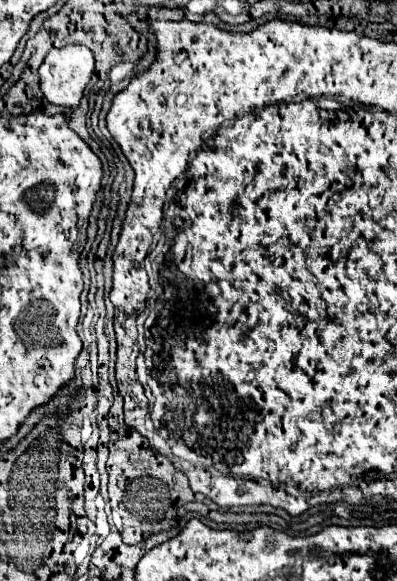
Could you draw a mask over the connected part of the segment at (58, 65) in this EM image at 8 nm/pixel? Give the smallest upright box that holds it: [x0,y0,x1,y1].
[39,45,95,109]

